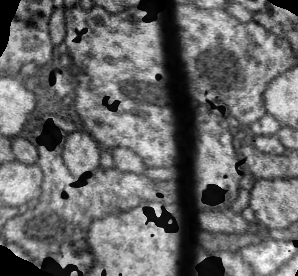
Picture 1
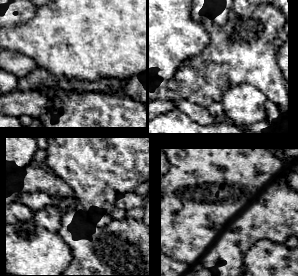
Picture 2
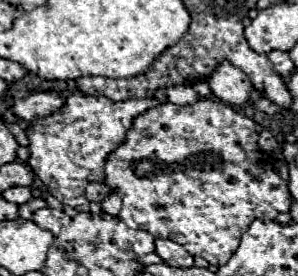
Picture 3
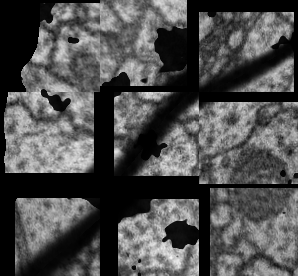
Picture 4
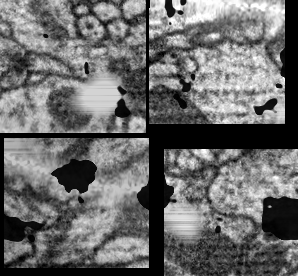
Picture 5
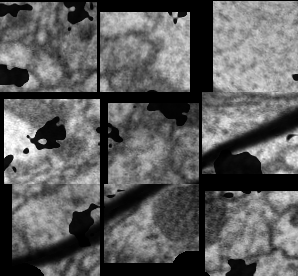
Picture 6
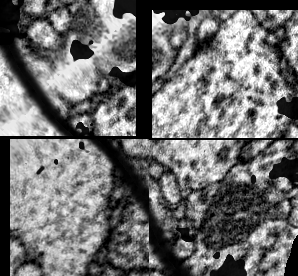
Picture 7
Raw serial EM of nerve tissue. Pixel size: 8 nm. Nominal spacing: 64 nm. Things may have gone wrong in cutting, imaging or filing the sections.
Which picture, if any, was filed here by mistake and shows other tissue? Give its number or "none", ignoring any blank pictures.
5

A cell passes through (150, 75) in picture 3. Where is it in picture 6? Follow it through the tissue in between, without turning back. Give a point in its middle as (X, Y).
(84, 42)

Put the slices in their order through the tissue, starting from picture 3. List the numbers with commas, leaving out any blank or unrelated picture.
3, 1, 2, 4, 7, 6

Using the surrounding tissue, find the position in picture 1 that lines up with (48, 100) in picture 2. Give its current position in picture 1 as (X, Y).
(222, 224)

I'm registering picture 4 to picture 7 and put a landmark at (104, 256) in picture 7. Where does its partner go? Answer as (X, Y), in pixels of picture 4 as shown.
(92, 254)

